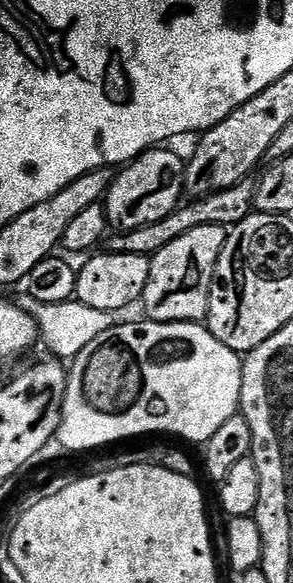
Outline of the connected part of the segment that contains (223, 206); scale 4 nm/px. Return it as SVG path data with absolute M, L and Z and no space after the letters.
M247 178L241 180L236 186L228 186L219 192L183 203L175 208L172 214L168 214L168 218L160 218L160 222L152 222L152 226L140 226L136 230L115 231L108 240L109 251L116 254L140 254L151 257L160 250L164 250L168 242L176 242L180 234L188 234L188 230L196 230L196 226L224 226L229 230L235 224L244 222L244 218L248 218L255 211L254 185L255 181Z

